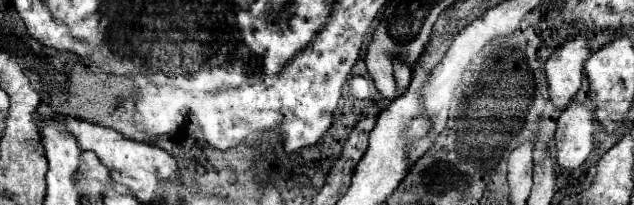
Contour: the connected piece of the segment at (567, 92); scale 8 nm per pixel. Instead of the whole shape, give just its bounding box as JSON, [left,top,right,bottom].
[546,36,590,110]

